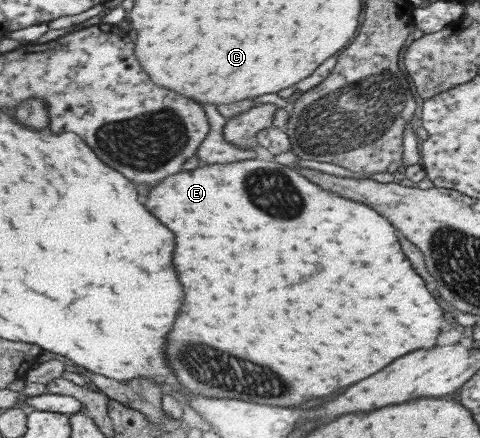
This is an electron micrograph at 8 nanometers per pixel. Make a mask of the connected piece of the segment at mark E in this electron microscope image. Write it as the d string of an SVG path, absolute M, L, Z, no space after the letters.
M265 158L236 161L225 165L201 164L201 167L203 169L191 170L191 173L171 175L171 179L159 183L151 191L151 199L147 203L147 207L151 207L151 213L155 213L159 219L163 219L163 223L167 223L167 227L175 231L179 243L175 251L175 267L185 287L187 303L179 313L179 319L173 327L173 335L169 335L167 353L171 369L179 376L187 390L205 397L235 397L261 405L303 405L319 397L329 397L339 389L347 389L353 383L359 383L379 373L395 359L411 351L430 350L437 346L437 337L445 321L443 309L427 289L425 279L413 269L409 257L403 253L398 231L386 216L360 201L347 199L346 196L337 195L334 191L323 191L321 184L315 183L295 167L287 167Z

